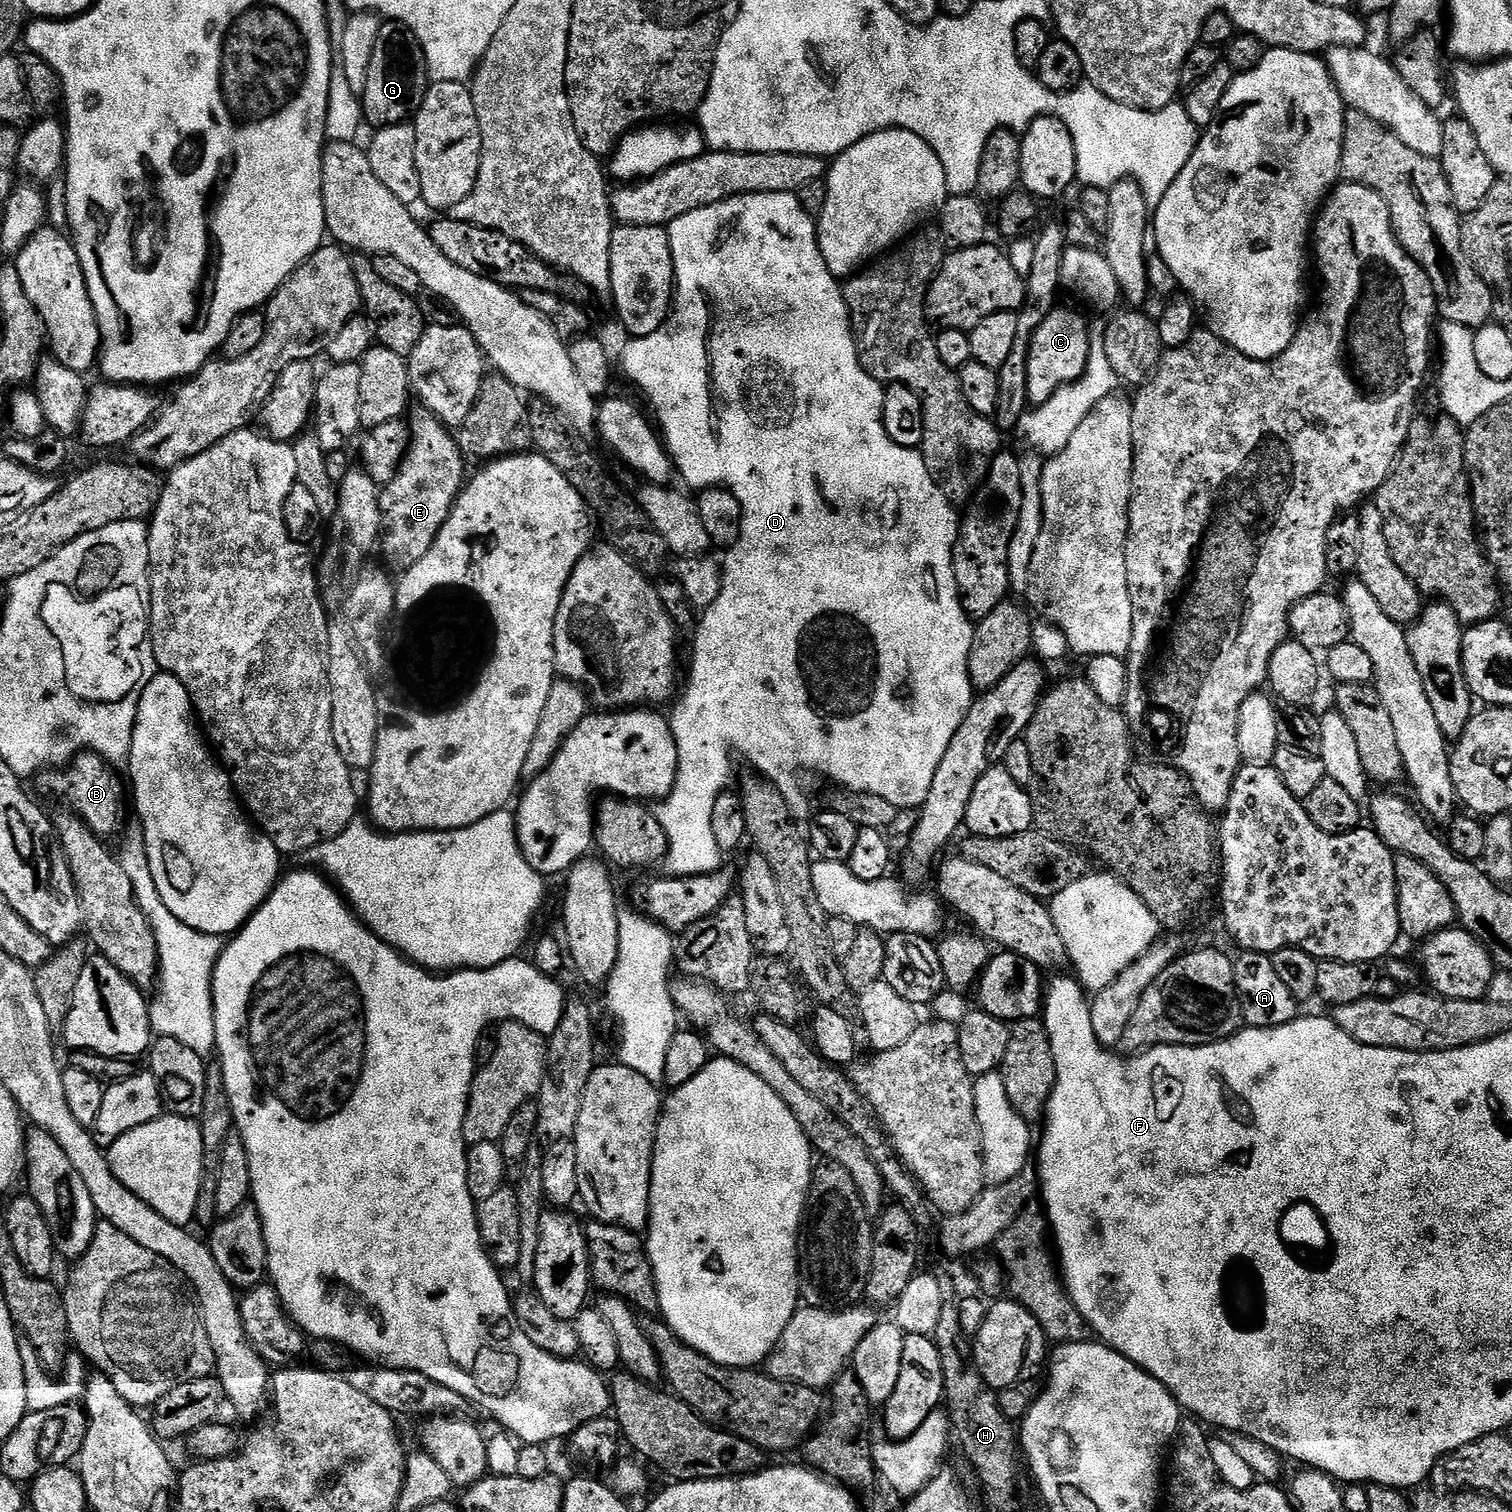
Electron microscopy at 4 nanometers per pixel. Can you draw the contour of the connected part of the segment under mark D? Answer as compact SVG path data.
M787 192L786 194L746 194L745 196L735 196L729 200L718 202L714 206L706 206L702 210L694 210L690 214L682 214L682 218L678 218L673 224L667 225L666 231L670 238L672 257L676 266L674 307L668 319L664 321L664 324L657 332L649 336L638 336L627 341L629 344L624 348L624 372L644 391L645 398L652 403L652 408L656 411L657 421L655 420L655 423L662 433L663 443L667 447L668 455L678 476L681 476L690 487L696 488L695 490L727 488L729 492L734 494L734 498L738 498L738 502L742 506L742 514L744 515L742 526L740 527L740 536L736 539L735 544L732 545L727 555L725 555L729 556L722 560L724 581L722 582L720 596L714 598L714 602L710 607L703 609L701 616L704 617L701 620L699 617L698 627L694 632L696 641L692 644L692 669L688 672L688 689L685 690L684 697L682 697L682 692L679 699L675 701L675 704L677 703L676 709L670 712L674 742L678 746L678 774L670 794L659 801L654 808L658 822L662 822L662 830L666 830L668 838L666 865L668 864L669 870L672 871L669 873L676 878L687 878L689 876L709 876L711 872L716 872L722 867L722 853L718 850L718 842L714 842L714 829L710 826L710 817L714 814L714 802L718 802L721 794L731 785L728 783L732 780L732 752L745 756L756 767L753 769L759 775L766 777L767 780L771 780L780 793L784 795L789 808L792 809L797 817L804 815L807 817L809 815L808 796L804 793L803 786L800 785L800 772L817 772L820 776L829 776L834 782L832 784L839 786L841 789L878 795L879 798L884 798L899 808L899 810L906 810L906 808L912 808L912 810L919 809L920 805L926 802L926 794L930 794L930 782L934 782L934 770L938 770L938 766L942 762L942 758L946 754L946 750L950 746L958 726L962 726L962 722L968 713L968 707L972 705L974 699L974 689L968 677L968 655L970 654L970 646L972 645L974 635L974 624L970 617L964 613L964 607L960 601L960 591L954 578L952 551L956 545L956 540L960 536L961 517L958 515L954 505L946 498L946 494L942 494L942 490L934 482L934 478L924 461L923 451L898 446L898 442L894 442L890 438L890 434L886 434L886 426L884 425L885 385L881 381L875 380L860 364L860 355L856 349L856 337L852 334L852 319L848 317L848 307L844 301L841 281L830 274L830 270L822 258L820 247L818 246L818 238L816 237L816 220L806 214L806 210L800 204L799 195L794 192Z

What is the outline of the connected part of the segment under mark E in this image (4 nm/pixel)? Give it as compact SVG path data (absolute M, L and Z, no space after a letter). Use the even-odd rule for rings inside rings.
M427 410L419 411L411 413L408 452L398 474L389 484L383 485L380 494L382 531L378 548L384 551L383 563L396 574L408 572L415 564L422 562L422 558L426 558L426 550L434 546L466 483L466 456L460 451L457 437L448 433L451 431L437 416Z

